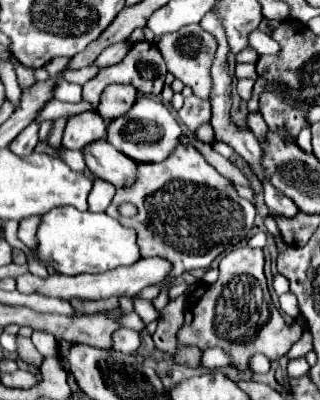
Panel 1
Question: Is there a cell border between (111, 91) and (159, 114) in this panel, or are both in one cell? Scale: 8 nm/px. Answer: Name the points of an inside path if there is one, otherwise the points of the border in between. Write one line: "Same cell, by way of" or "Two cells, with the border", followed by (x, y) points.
Two cells, with the border (108, 122), (115, 120), (120, 116), (124, 116), (124, 114), (127, 114), (134, 107), (135, 101), (137, 100), (137, 97), (139, 95)

